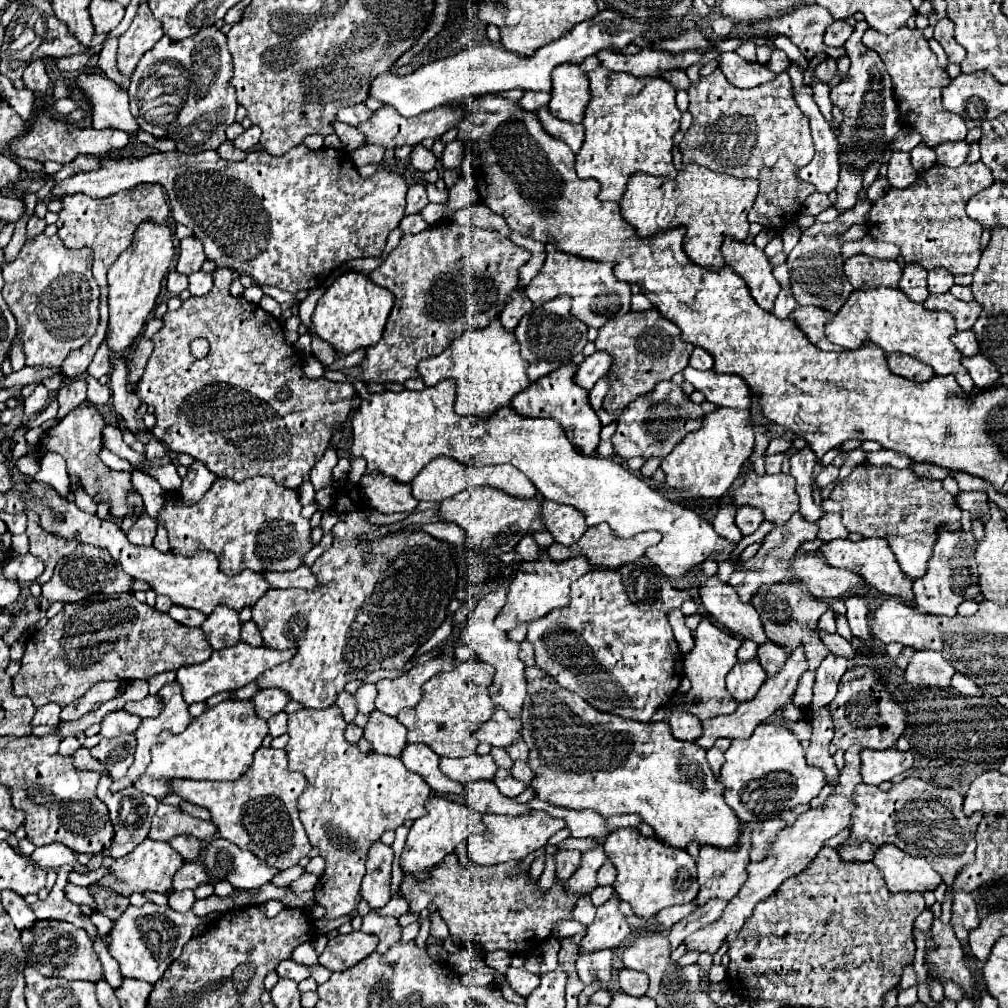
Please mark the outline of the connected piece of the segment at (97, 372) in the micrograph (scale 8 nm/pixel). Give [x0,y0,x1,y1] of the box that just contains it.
[88,340,110,378]

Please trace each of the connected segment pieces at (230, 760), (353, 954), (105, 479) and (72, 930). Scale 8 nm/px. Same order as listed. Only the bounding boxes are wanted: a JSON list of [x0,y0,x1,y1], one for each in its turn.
[[134,700,268,798],[318,932,378,970],[38,404,132,518],[20,920,104,982]]

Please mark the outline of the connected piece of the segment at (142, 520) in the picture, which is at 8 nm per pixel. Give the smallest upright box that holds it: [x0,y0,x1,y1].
[126,516,156,546]

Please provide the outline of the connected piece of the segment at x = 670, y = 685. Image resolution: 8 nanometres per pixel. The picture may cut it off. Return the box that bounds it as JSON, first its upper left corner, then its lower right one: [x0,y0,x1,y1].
[526,570,682,722]

